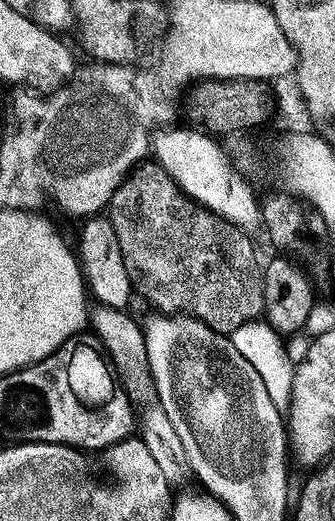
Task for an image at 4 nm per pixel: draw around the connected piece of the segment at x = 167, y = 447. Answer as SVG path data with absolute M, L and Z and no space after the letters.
M96 304L89 313L89 325L101 339L102 348L106 351L114 368L125 377L124 390L135 408L139 422L139 436L147 447L147 451L154 456L155 463L161 468L163 477L171 487L183 485L192 480L192 469L187 460L187 453L183 443L176 434L171 419L159 403L157 392L153 385L153 378L147 375L146 343L142 326L128 314L126 310Z

